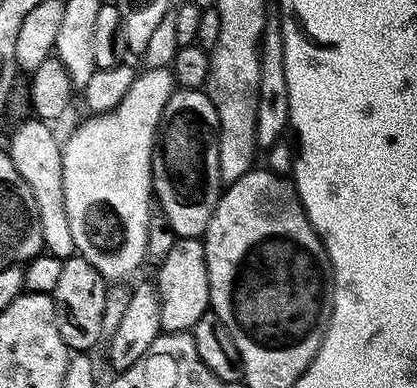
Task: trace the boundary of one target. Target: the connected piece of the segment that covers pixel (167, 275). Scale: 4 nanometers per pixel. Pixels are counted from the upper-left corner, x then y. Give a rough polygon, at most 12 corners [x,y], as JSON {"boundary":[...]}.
{"boundary":[[175,240],[157,266],[167,333],[193,330],[210,309],[202,241]]}

